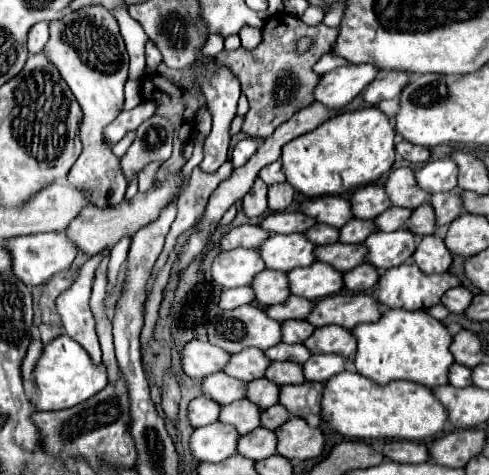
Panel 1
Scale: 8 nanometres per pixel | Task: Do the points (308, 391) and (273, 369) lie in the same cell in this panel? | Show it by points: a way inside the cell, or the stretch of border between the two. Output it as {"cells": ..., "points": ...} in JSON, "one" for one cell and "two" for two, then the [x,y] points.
{"cells":"two","points":[[280,387],[289,384],[303,384],[303,382],[306,381]]}

